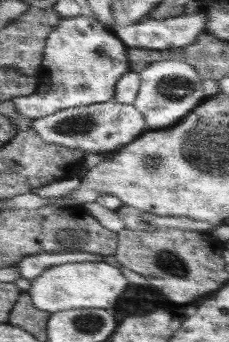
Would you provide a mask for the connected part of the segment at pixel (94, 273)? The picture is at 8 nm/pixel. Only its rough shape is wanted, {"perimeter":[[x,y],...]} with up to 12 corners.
{"perimeter":[[104,261],[48,267],[25,291],[35,309],[109,309],[129,283]]}

